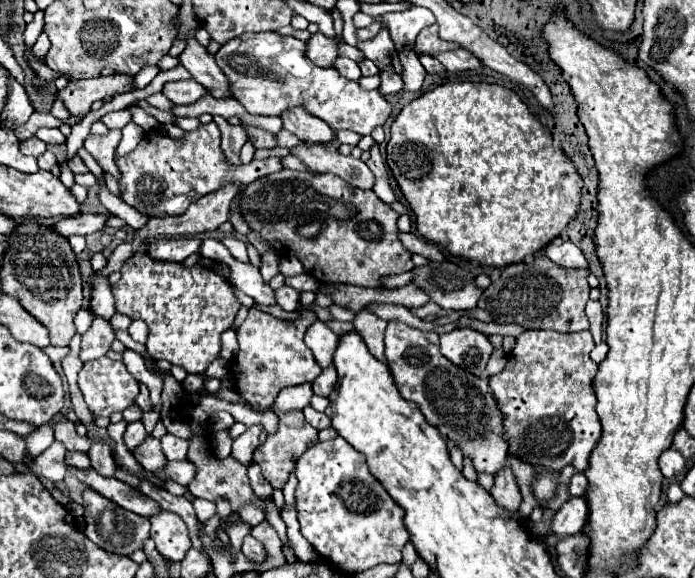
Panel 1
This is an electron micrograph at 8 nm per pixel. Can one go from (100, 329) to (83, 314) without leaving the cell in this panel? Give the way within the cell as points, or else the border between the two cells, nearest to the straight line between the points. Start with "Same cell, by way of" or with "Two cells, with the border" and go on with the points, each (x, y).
Two cells, with the border (82, 335), (90, 328), (92, 322), (92, 314)

